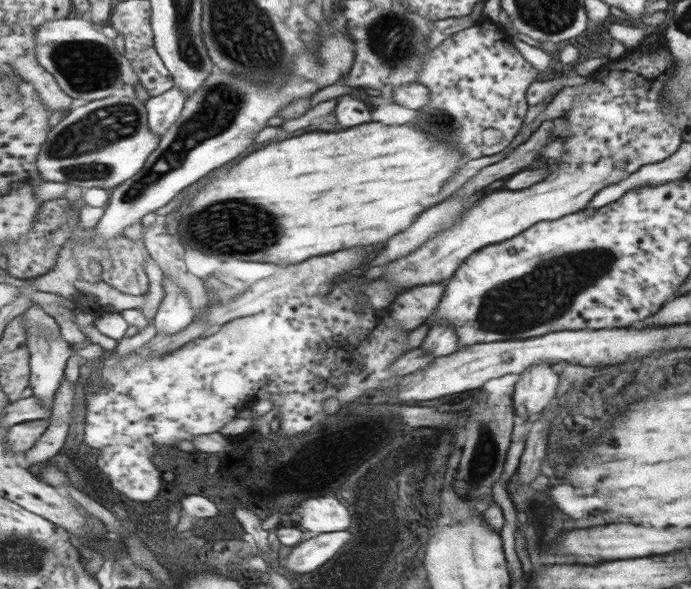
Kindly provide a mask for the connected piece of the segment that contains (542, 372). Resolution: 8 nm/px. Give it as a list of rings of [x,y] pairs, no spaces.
[[[541,362],[519,374],[521,380],[515,384],[512,394],[515,414],[529,419],[550,406],[550,400],[558,397],[559,379],[552,372],[552,364]]]

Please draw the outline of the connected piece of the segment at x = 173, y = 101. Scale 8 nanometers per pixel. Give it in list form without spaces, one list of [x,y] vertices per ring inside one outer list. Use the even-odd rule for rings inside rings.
[[[178,86],[162,96],[152,97],[146,102],[149,108],[150,128],[162,136],[168,134],[185,111],[187,101],[186,91]]]

